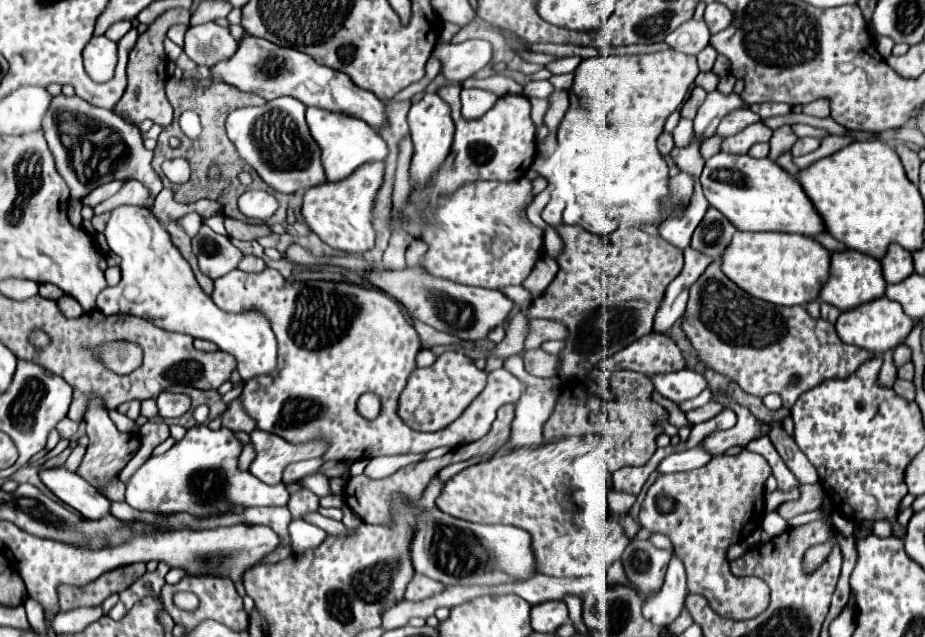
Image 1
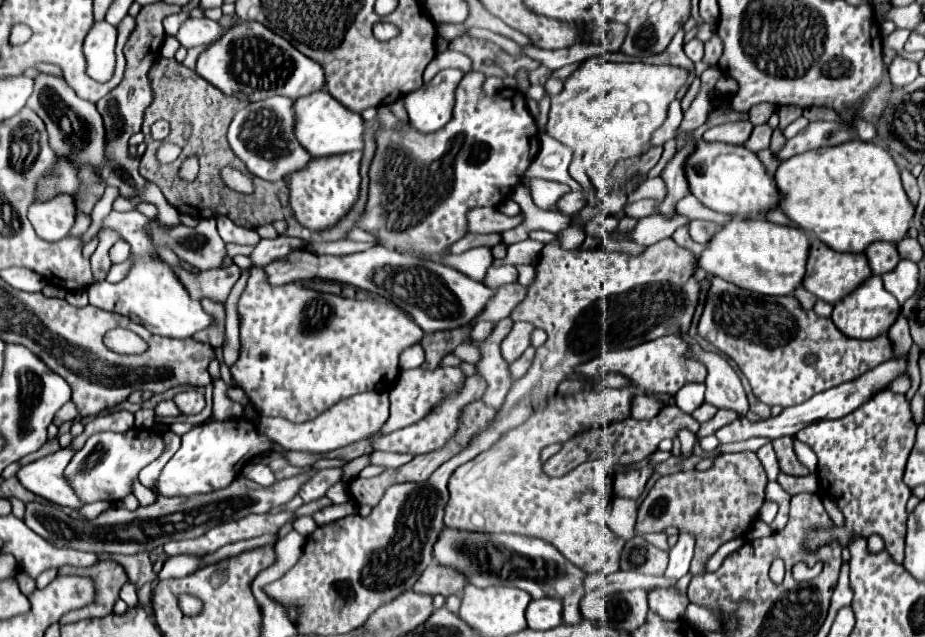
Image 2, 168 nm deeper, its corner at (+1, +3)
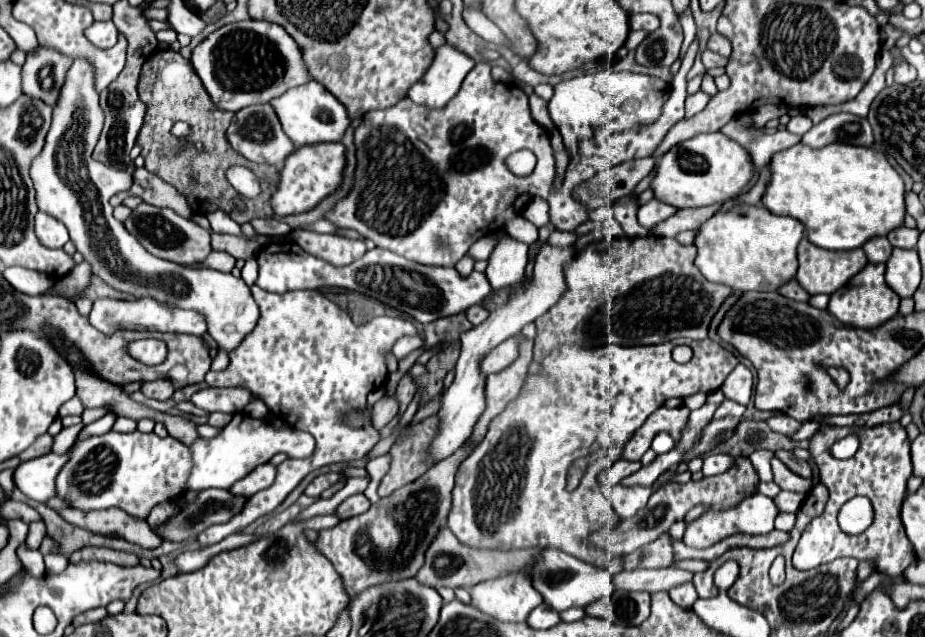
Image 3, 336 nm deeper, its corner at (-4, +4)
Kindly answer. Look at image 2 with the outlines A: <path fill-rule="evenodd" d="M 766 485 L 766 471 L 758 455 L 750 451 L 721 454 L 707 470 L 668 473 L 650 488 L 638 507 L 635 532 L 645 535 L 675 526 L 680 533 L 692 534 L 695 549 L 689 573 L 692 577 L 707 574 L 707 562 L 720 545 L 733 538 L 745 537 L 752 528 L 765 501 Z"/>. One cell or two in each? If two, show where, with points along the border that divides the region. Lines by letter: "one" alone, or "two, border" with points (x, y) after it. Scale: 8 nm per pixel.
A: one

